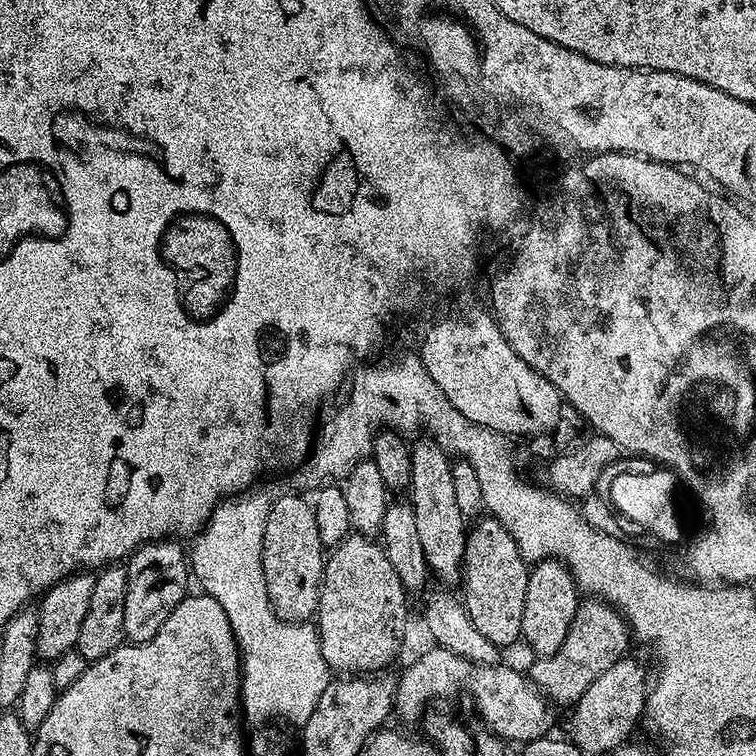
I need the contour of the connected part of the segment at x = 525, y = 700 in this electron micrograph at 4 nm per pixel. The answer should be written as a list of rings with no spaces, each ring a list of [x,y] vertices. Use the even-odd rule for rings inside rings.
[[[432,646],[429,652],[422,653],[404,673],[399,673],[394,701],[395,715],[400,715],[404,720],[419,721],[435,696],[456,696],[463,688],[472,692],[476,712],[484,723],[482,725],[504,741],[523,746],[553,731],[552,723],[556,720],[552,713],[553,705],[546,702],[544,693],[521,669],[519,672],[516,668],[507,668],[504,662],[493,665],[475,664],[452,653],[450,649],[439,646]]]

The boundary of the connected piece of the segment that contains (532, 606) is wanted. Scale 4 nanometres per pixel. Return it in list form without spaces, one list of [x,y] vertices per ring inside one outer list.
[[[546,559],[531,565],[526,586],[526,610],[522,610],[523,643],[533,648],[536,656],[554,654],[566,642],[566,634],[570,634],[570,626],[576,617],[578,607],[578,589],[572,572],[561,560]]]

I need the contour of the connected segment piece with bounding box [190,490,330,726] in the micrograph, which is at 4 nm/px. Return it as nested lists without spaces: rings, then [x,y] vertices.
[[[245,490],[235,496],[228,497],[227,500],[221,500],[220,505],[216,507],[215,510],[212,511],[212,517],[208,520],[207,524],[204,525],[202,531],[191,541],[190,544],[190,572],[194,577],[195,583],[196,580],[201,584],[203,591],[207,593],[207,595],[213,596],[218,602],[218,606],[222,606],[222,610],[226,610],[226,618],[230,618],[230,630],[234,630],[234,638],[236,639],[236,646],[240,649],[240,663],[242,665],[242,677],[244,676],[244,681],[238,684],[240,690],[240,700],[242,701],[242,716],[244,712],[244,716],[249,720],[250,723],[256,724],[252,726],[260,726],[265,722],[272,722],[268,720],[285,720],[288,724],[296,724],[296,726],[303,726],[306,722],[310,722],[310,714],[314,714],[314,706],[318,706],[318,698],[322,698],[322,690],[326,690],[326,686],[328,685],[328,681],[330,679],[330,669],[328,667],[328,663],[326,662],[326,658],[322,658],[322,646],[320,645],[320,633],[315,625],[312,622],[301,622],[299,624],[295,624],[294,622],[286,622],[282,618],[278,618],[278,614],[274,614],[274,610],[272,609],[272,603],[270,602],[270,598],[266,594],[266,578],[264,577],[264,571],[262,570],[262,542],[264,541],[264,531],[266,530],[266,518],[270,514],[270,510],[272,509],[273,497],[271,495],[267,496],[264,492],[256,492],[257,490]]]

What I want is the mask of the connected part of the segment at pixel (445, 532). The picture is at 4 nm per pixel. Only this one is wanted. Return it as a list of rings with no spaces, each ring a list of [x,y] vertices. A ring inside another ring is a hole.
[[[425,438],[417,444],[411,445],[412,449],[412,482],[410,485],[410,503],[414,510],[414,522],[418,522],[418,538],[422,541],[422,554],[426,554],[426,562],[431,575],[441,580],[441,585],[459,585],[462,580],[462,569],[464,566],[464,555],[466,554],[466,542],[468,533],[466,531],[466,517],[458,508],[457,499],[454,498],[454,481],[451,478],[453,461],[449,453],[445,452],[435,440]]]

